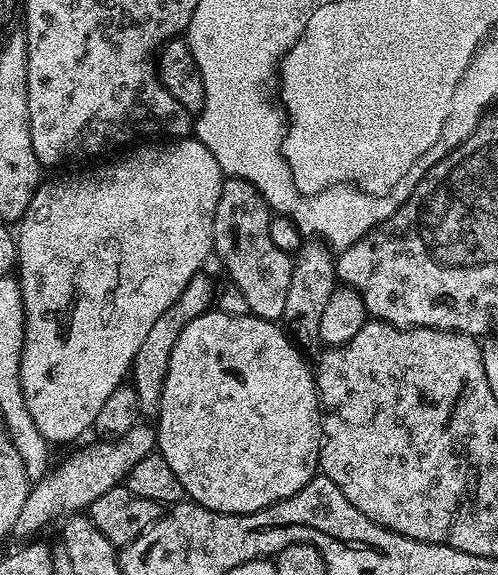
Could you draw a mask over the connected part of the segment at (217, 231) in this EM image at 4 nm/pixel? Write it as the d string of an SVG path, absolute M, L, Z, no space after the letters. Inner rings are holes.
M235 178L225 179L218 194L218 206L212 223L212 247L214 256L220 259L228 271L227 279L246 298L251 315L279 321L286 307L286 296L290 291L293 257L274 246L270 238L270 222L273 213L262 194L253 184Z

